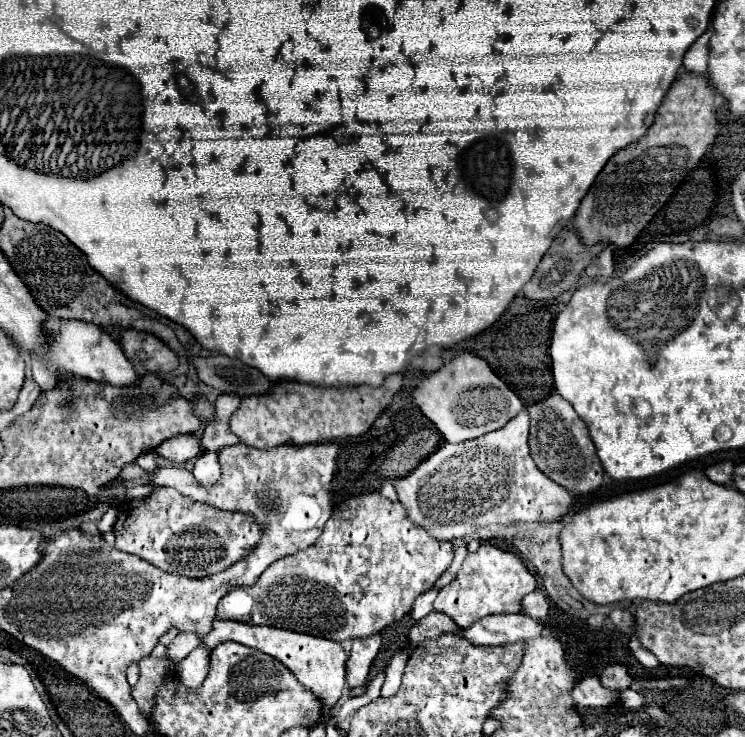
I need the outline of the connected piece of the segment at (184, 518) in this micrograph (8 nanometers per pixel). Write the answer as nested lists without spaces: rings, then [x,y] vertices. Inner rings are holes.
[[[158,486],[150,496],[142,500],[126,500],[118,506],[114,534],[120,550],[136,554],[164,572],[204,578],[226,570],[256,548],[264,532],[254,520],[254,516],[224,512],[214,506],[194,502],[174,488]]]

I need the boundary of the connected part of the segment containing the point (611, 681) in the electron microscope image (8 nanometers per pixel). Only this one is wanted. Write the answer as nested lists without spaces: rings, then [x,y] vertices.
[[[610,664],[599,674],[601,684],[609,689],[624,690],[630,686],[630,674],[624,664]]]

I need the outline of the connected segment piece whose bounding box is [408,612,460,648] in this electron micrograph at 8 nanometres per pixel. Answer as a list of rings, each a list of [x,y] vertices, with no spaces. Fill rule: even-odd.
[[[430,612],[428,616],[424,616],[422,620],[418,620],[418,622],[412,626],[412,630],[410,630],[410,634],[408,634],[408,648],[414,648],[414,646],[420,644],[422,640],[426,640],[426,638],[436,638],[436,636],[440,636],[440,634],[444,634],[444,632],[458,634],[460,628],[456,628],[456,622],[454,622],[450,616],[446,616],[446,614],[442,614],[442,612]]]

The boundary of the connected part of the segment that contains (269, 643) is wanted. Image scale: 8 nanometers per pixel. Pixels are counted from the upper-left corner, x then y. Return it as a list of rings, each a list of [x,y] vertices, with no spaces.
[[[214,620],[210,634],[204,638],[204,644],[208,648],[216,648],[226,640],[262,650],[274,656],[276,660],[280,660],[282,664],[286,664],[308,690],[316,692],[316,696],[324,702],[324,710],[330,710],[340,700],[342,688],[344,688],[344,666],[348,658],[340,642],[320,638],[320,636],[308,636],[308,634],[300,634],[284,628],[264,628],[264,626],[254,626],[246,622],[234,622],[234,620]]]

